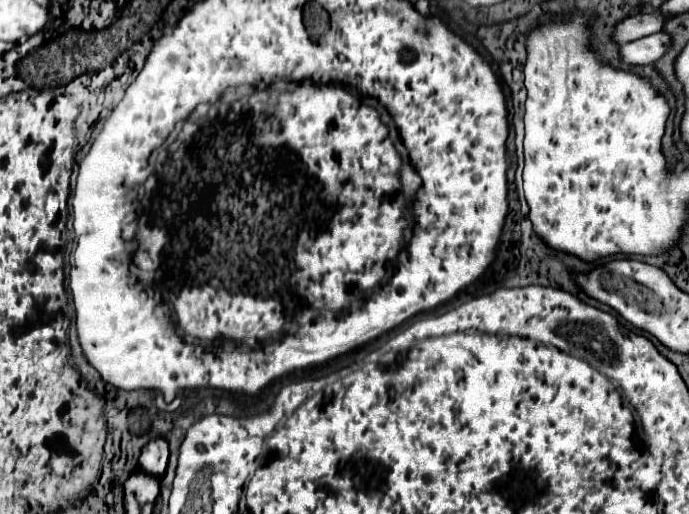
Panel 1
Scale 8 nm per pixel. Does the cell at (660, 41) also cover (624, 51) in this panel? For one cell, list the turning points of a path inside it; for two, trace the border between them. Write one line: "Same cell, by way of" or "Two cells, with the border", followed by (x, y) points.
Same cell, by way of (645, 52)

